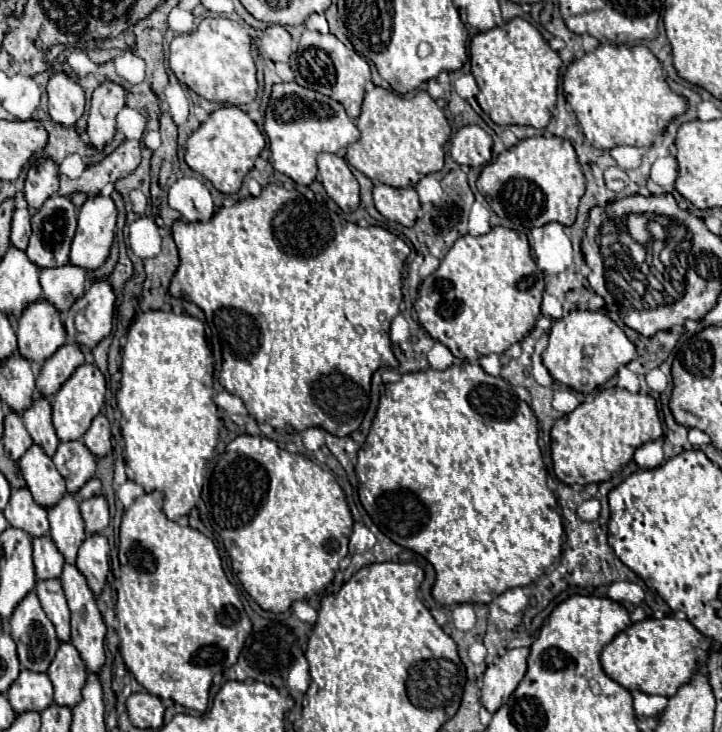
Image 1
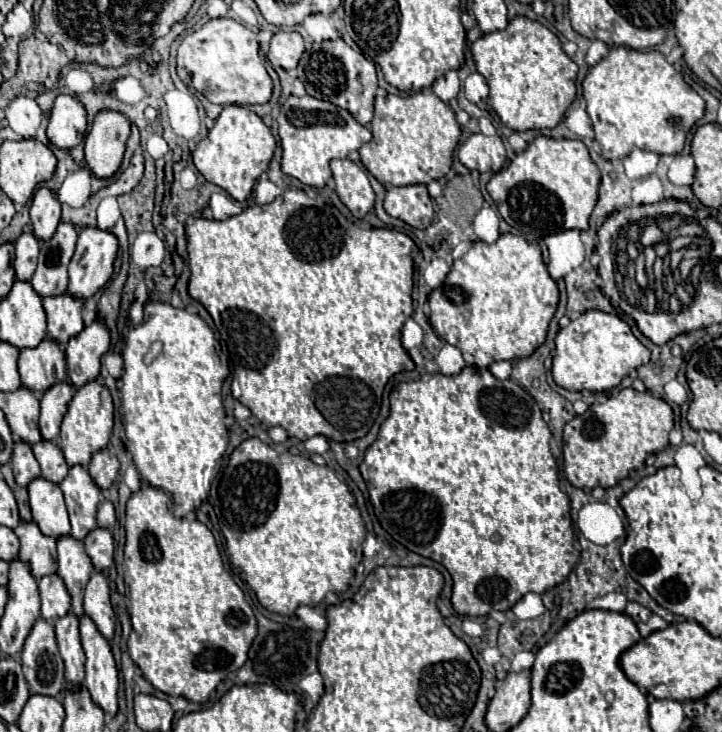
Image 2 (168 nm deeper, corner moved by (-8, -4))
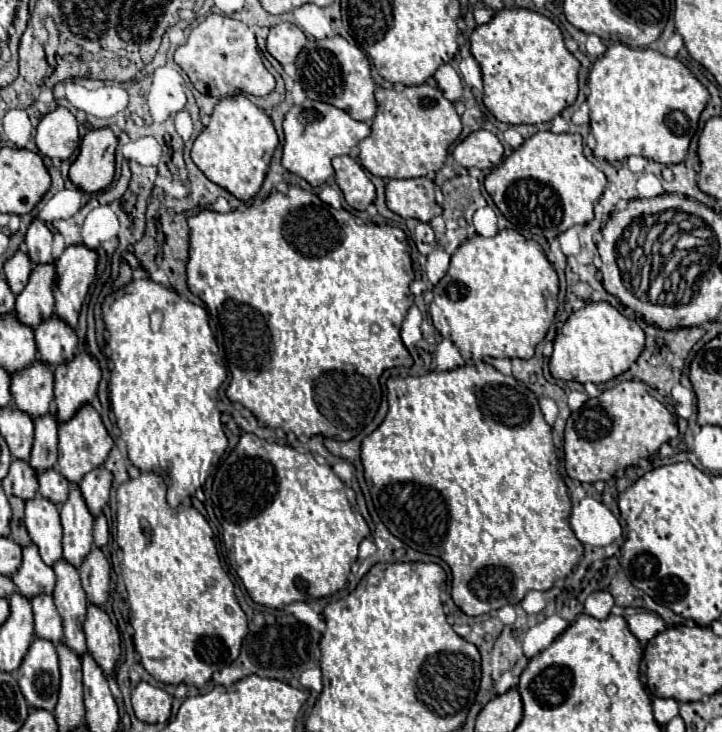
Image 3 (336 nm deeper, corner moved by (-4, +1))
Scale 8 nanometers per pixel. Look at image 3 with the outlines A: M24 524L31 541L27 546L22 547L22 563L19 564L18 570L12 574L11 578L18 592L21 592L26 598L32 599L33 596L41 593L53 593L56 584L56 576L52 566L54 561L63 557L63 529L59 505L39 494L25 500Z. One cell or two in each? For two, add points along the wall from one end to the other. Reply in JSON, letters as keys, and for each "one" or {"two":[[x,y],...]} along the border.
{"A":{"two":[[30,541],[38,548],[39,555],[51,566]]}}

